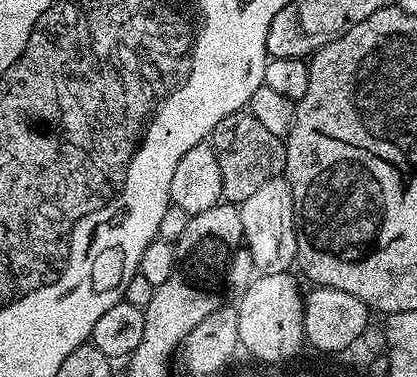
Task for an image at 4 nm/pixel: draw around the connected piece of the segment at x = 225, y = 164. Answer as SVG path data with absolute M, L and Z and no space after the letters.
M247 111L227 115L227 119L219 119L219 123L213 128L211 144L215 151L215 159L219 159L219 175L223 179L221 188L222 198L229 203L245 201L263 183L282 176L285 171L285 142L280 137L271 135Z

